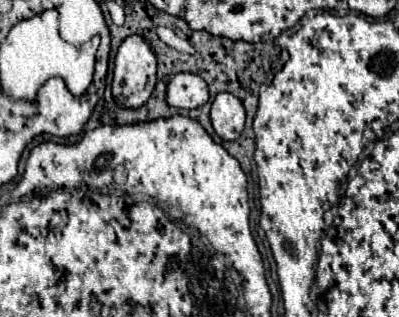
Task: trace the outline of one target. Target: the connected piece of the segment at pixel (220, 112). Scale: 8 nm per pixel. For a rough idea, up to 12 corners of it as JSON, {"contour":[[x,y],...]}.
{"contour":[[229,92],[211,104],[211,124],[221,140],[237,140],[245,108]]}

